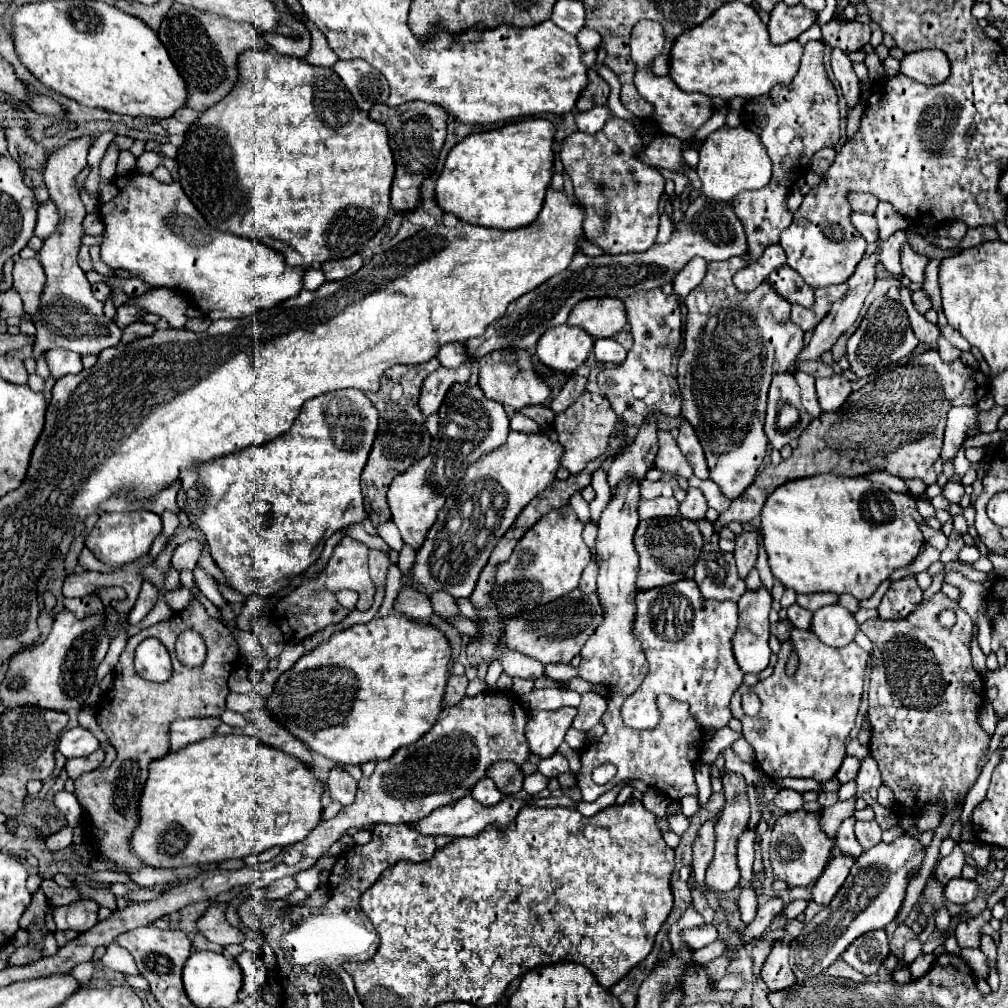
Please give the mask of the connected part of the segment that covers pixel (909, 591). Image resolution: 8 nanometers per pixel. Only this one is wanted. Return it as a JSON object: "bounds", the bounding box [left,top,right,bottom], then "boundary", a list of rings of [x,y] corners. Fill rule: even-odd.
{"bounds":[878,576,924,620],"boundary":[[[906,576],[898,582],[892,582],[878,606],[880,618],[898,620],[908,616],[922,602],[922,594],[924,590],[918,586],[914,576]]]}

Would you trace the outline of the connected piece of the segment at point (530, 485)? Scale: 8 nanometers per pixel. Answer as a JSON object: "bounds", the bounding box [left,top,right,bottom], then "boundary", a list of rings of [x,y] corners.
{"bounds":[404,432,564,598],"boundary":[[[510,432],[500,448],[468,466],[458,488],[438,512],[438,520],[430,528],[426,542],[416,552],[412,578],[404,580],[404,584],[424,594],[444,590],[454,598],[470,598],[496,540],[514,524],[530,500],[552,484],[562,452],[564,448],[548,436]]]}

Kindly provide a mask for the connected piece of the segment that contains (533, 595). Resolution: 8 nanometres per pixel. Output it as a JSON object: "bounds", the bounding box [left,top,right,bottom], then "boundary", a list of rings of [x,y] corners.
{"bounds":[492,506,592,616],"boundary":[[[562,506],[558,510],[552,510],[548,514],[544,514],[526,534],[524,538],[520,538],[520,542],[516,544],[508,564],[500,564],[496,568],[496,588],[492,592],[492,598],[496,598],[496,608],[502,616],[514,616],[518,612],[524,612],[524,610],[532,610],[540,604],[548,604],[572,590],[578,588],[578,582],[580,582],[580,574],[582,570],[592,562],[592,552],[590,548],[584,544],[584,538],[582,538],[582,530],[584,530],[584,524],[578,520],[576,512],[570,508],[570,506]]]}

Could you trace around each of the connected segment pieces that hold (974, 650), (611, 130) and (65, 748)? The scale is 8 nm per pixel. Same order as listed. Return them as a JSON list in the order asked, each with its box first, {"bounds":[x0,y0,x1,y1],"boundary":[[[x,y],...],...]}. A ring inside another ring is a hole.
[{"bounds":[971,632,987,674],"boundary":[[[978,632],[973,635],[971,641],[971,656],[972,656],[972,663],[975,670],[980,673],[984,674],[987,671],[986,668],[986,656],[984,656],[983,652],[980,650],[978,640],[977,640]]]},{"bounds":[560,116,664,248],"boundary":[[[612,116],[606,126],[596,134],[582,134],[574,132],[562,142],[560,160],[564,164],[566,174],[574,182],[576,200],[582,202],[584,208],[584,236],[602,248],[602,224],[608,222],[628,222],[628,216],[654,216],[652,206],[658,206],[660,196],[664,194],[664,176],[650,164],[642,164],[640,160],[640,138],[634,126],[628,120]]]},{"bounds":[58,726,98,758],"boundary":[[[76,726],[72,730],[64,730],[64,734],[58,740],[58,750],[66,758],[80,758],[98,750],[98,740],[92,732]]]}]

